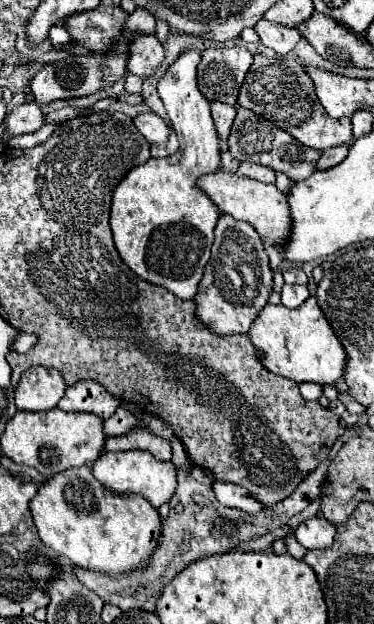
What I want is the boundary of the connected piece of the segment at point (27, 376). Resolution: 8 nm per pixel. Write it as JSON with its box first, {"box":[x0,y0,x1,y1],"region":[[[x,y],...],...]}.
{"box":[16,366,66,410],"region":[[[36,366],[22,374],[16,388],[18,410],[50,410],[64,396],[66,384],[58,370]]]}

